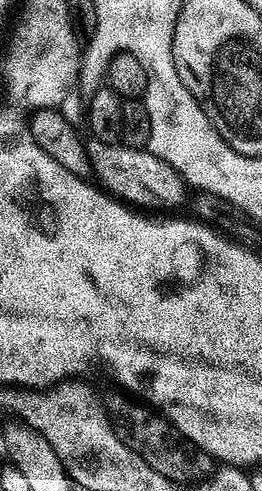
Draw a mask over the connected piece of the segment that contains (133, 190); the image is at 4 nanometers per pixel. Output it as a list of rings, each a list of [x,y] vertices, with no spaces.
[[[95,140],[87,143],[88,162],[91,171],[96,174],[99,185],[109,195],[115,196],[125,204],[136,208],[152,206],[157,202],[160,206],[180,206],[184,197],[190,194],[190,187],[180,173],[166,160],[158,160],[158,156],[151,154],[146,148],[135,150],[121,144],[109,144]]]

